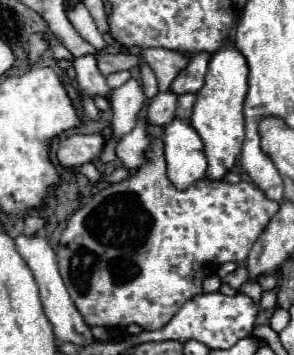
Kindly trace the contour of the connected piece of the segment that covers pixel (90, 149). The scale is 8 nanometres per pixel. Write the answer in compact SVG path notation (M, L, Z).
M72 135L58 147L58 159L66 167L80 167L88 161L94 161L104 151L102 135Z

